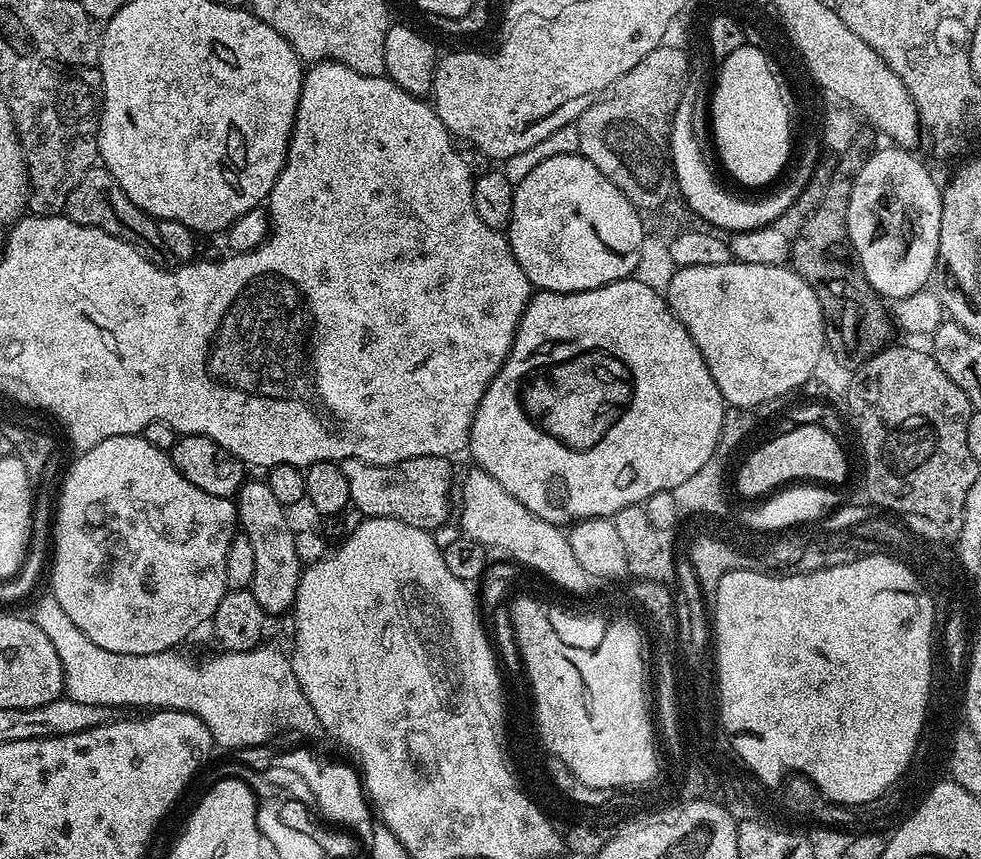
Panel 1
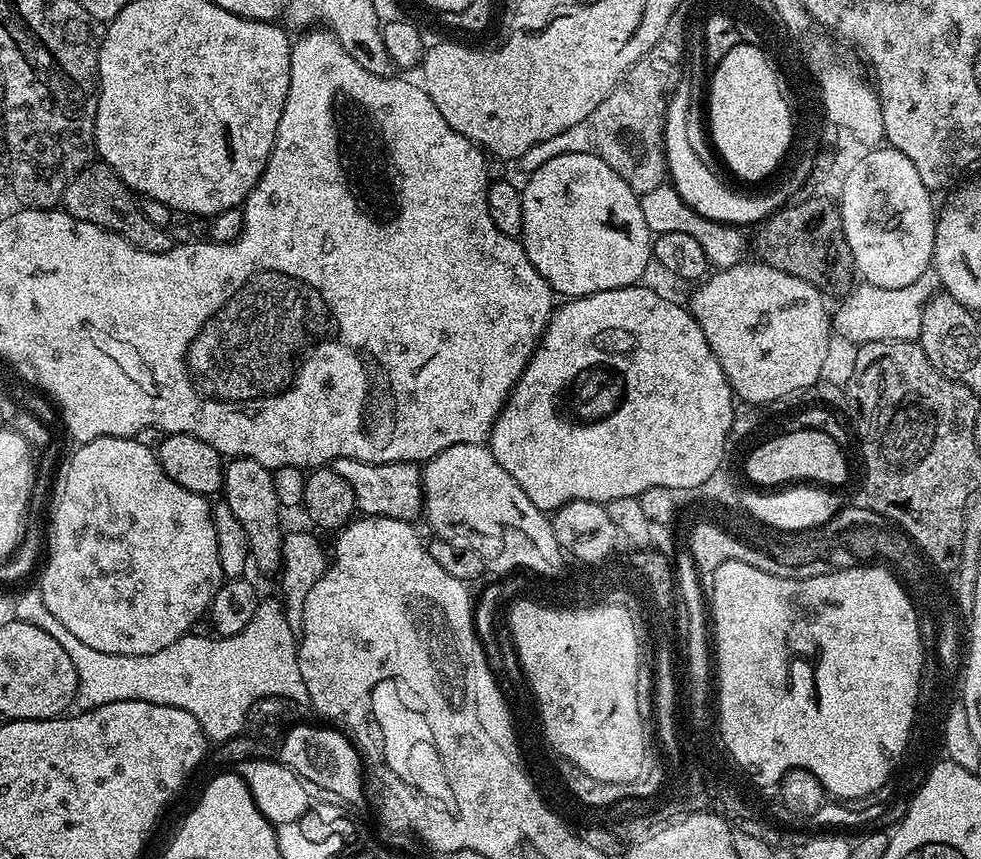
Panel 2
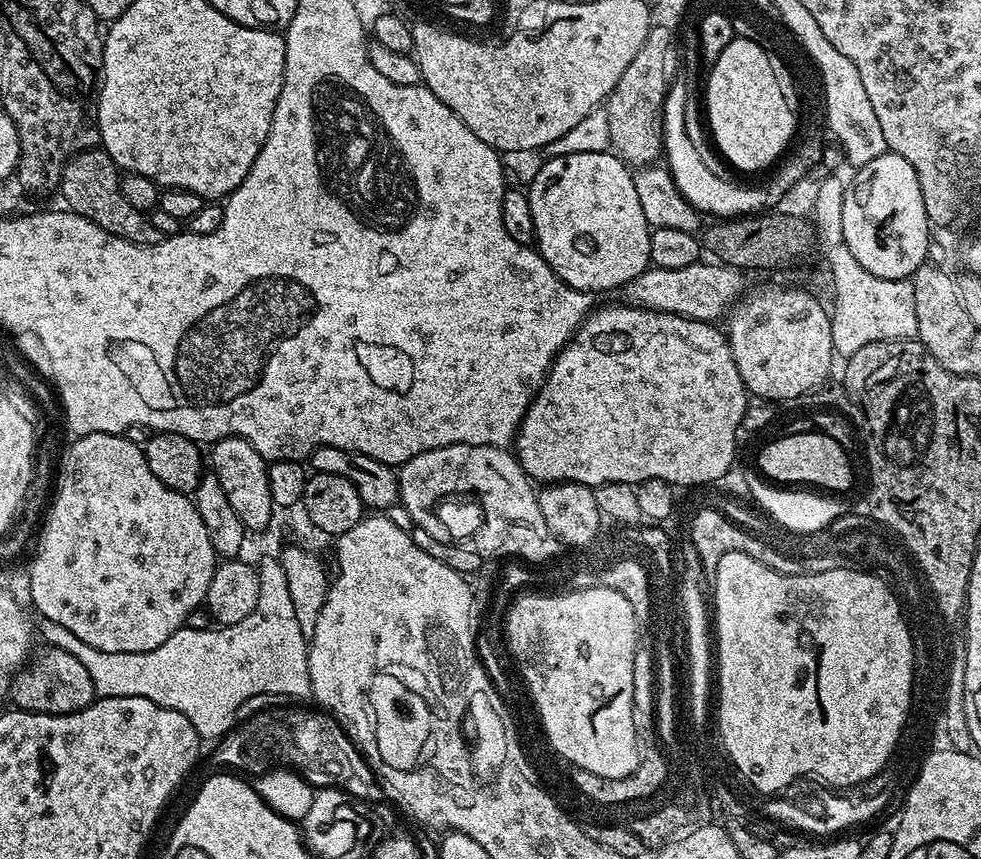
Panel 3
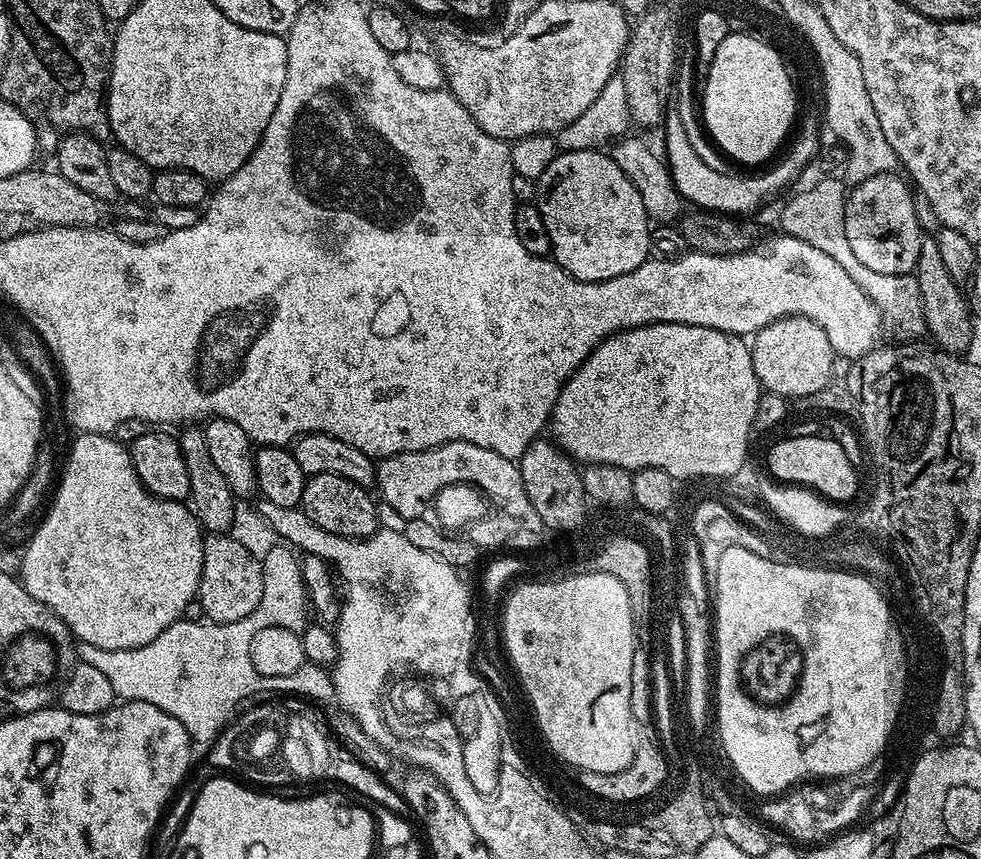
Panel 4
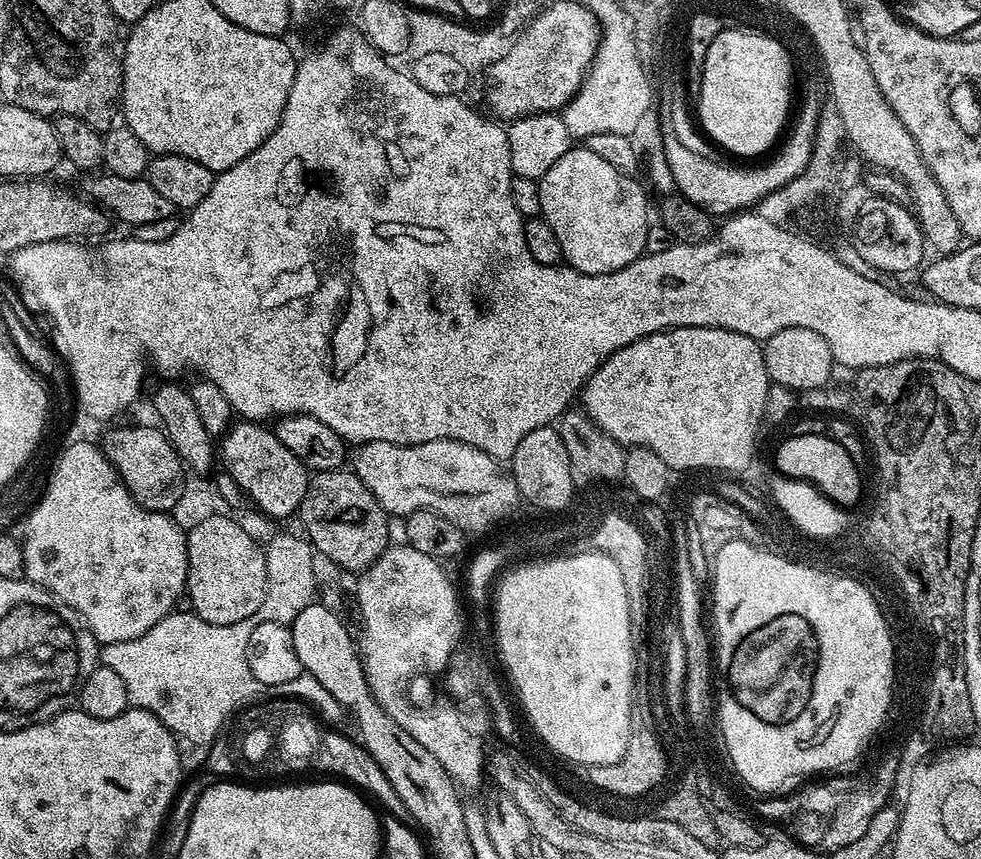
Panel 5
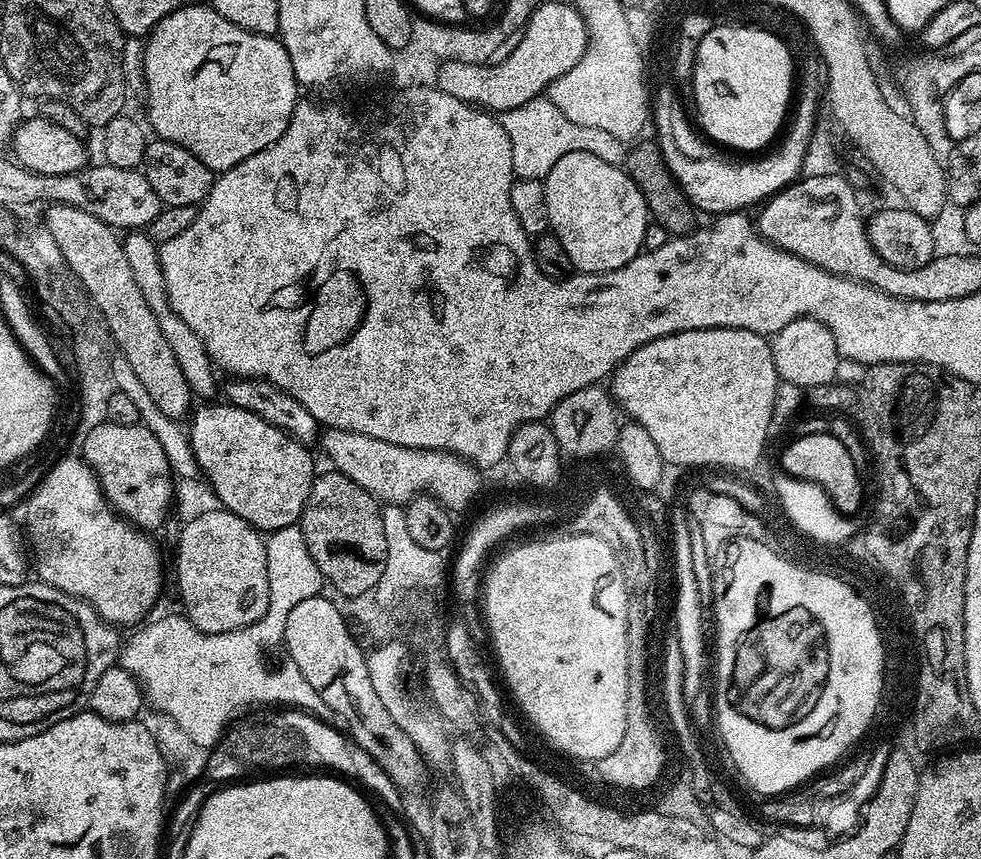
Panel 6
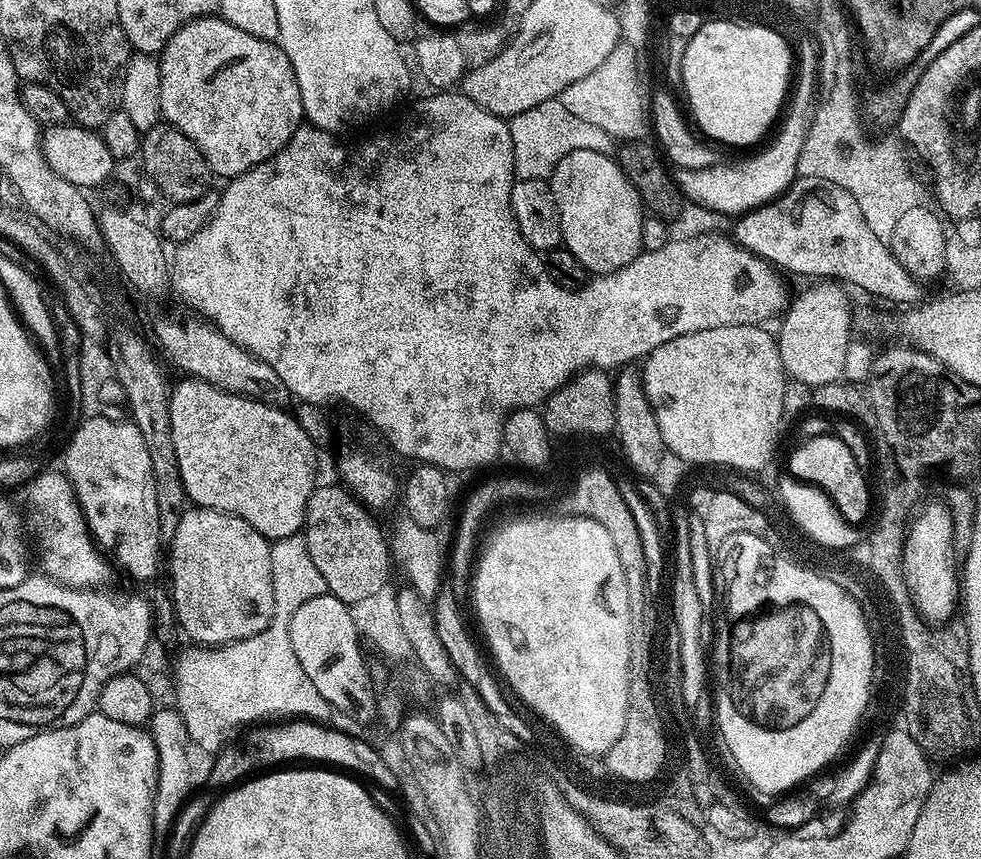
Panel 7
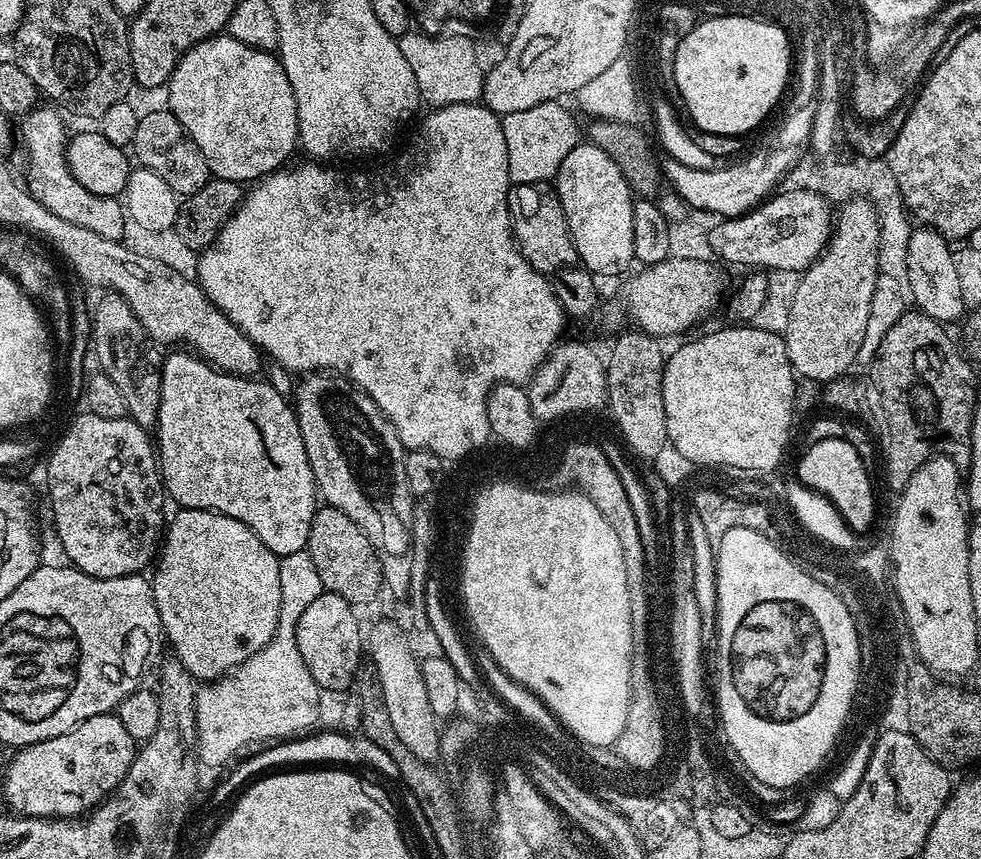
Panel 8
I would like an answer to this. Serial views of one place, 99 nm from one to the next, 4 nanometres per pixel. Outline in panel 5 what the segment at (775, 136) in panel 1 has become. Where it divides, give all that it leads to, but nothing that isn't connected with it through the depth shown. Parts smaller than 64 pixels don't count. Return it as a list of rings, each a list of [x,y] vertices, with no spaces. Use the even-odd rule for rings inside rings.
[[[736,28],[720,32],[718,38],[710,42],[704,70],[698,76],[699,127],[713,145],[721,144],[736,156],[756,156],[772,143],[775,145],[785,131],[786,104],[792,100],[793,59],[776,36],[763,36],[758,31]]]

